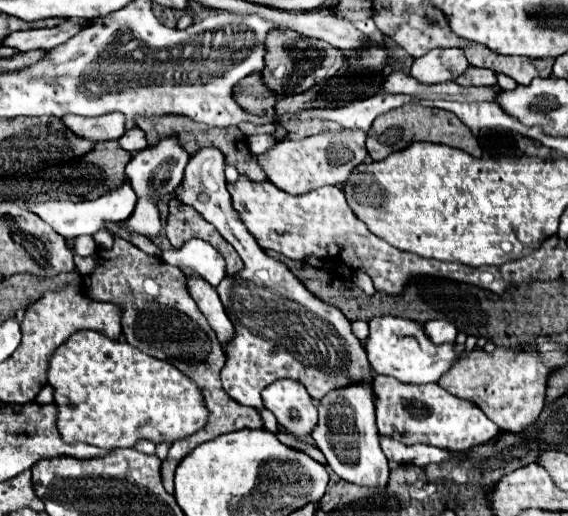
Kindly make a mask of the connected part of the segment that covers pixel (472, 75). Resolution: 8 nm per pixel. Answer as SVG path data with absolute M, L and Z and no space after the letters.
M467 67L465 75L459 75L457 79L453 79L455 83L463 85L463 87L471 87L471 85L495 85L495 73L491 69L481 69L481 67Z

